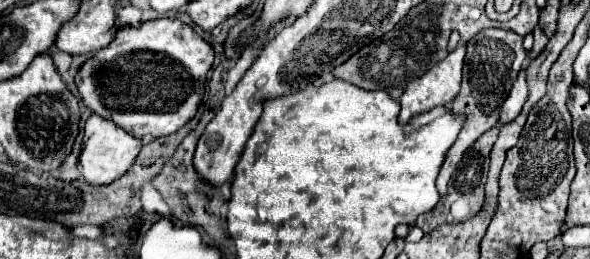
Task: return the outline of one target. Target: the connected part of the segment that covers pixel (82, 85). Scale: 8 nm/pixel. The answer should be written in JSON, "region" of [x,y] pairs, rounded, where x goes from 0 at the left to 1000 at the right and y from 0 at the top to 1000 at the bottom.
{"region":[[[271,69],[244,85],[237,100],[200,108],[193,154],[132,263],[125,317],[142,409],[153,432],[180,463],[190,463],[197,486],[210,494],[214,510],[237,541],[251,525],[271,533],[305,502],[332,440],[346,363],[349,278],[356,270],[359,239],[363,239],[359,178],[346,147],[339,147],[319,93],[312,93],[302,69]]]}

